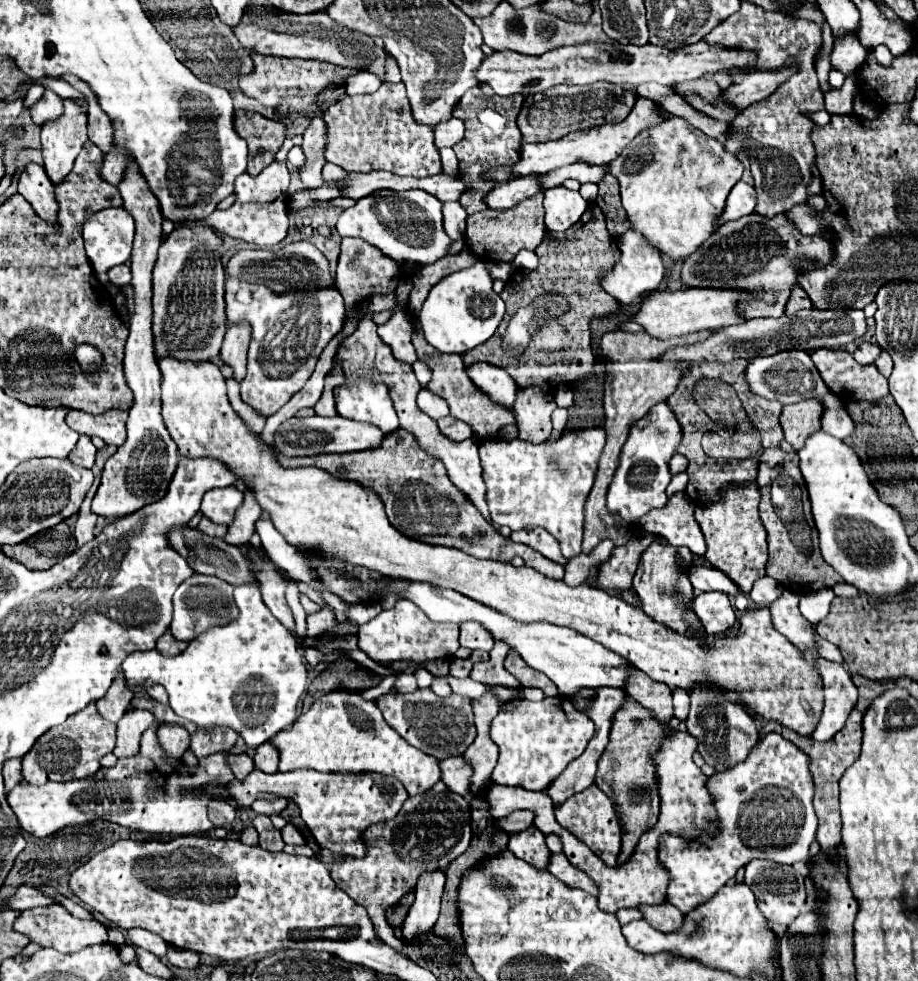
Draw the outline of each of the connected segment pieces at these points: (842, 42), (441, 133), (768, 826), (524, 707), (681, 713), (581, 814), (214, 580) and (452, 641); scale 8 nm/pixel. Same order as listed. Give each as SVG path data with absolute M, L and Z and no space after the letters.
M859 25L855 27L855 31L847 33L845 37L835 37L833 35L833 51L831 51L831 67L841 71L843 75L851 75L863 61L867 55L867 49L859 43Z
M452 117L450 120L441 122L435 126L435 147L453 147L464 137L465 125L463 121Z
M769 733L765 739L757 741L747 761L729 771L709 777L707 789L717 811L717 831L701 835L697 839L683 839L671 833L659 837L659 863L663 863L663 867L669 871L667 901L675 905L683 915L699 907L699 903L707 903L707 899L711 899L719 887L735 877L739 867L747 865L753 859L769 859L781 865L805 861L809 857L809 849L817 831L817 817L811 803L813 779L809 773L809 757L779 733Z
M549 697L541 703L513 699L501 705L501 711L491 721L489 735L499 747L499 761L491 781L497 785L519 785L527 791L545 791L585 751L593 737L593 723L567 697Z
M683 689L673 691L673 703L675 703L675 717L679 721L685 721L689 715L689 693Z
M591 785L591 787L587 787L587 791L581 791L581 793L573 795L571 799L567 799L561 807L555 809L555 815L557 815L559 825L565 827L567 831L571 831L591 851L595 851L595 855L601 857L605 865L613 867L617 863L617 855L619 855L619 847L621 847L619 821L613 811L611 799L597 785Z
M195 573L187 581L179 585L179 589L173 595L173 621L171 621L171 633L179 641L191 641L199 637L203 631L207 631L213 625L225 625L231 619L237 617L237 605L233 601L233 587L219 577L211 575L199 575Z
M407 599L397 601L389 611L383 609L369 623L359 627L359 649L379 665L393 665L397 661L419 665L423 661L448 659L459 647L459 627L456 624L435 623L427 619L427 615Z

